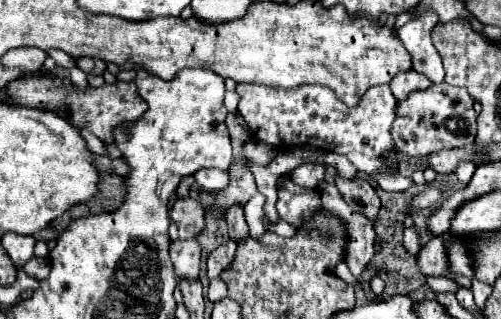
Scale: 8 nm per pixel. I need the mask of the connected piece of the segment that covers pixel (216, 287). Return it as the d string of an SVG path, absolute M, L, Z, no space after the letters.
M221 278L211 280L211 284L209 284L209 300L211 300L211 302L217 302L217 300L223 298L225 294L227 294L225 282L221 282Z

